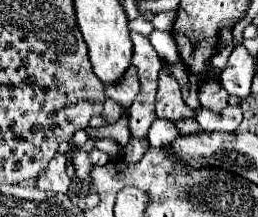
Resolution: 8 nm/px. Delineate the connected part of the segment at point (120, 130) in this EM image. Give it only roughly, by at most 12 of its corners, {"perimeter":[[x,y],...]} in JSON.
{"perimeter":[[127,119],[111,125],[87,127],[89,139],[109,137],[127,145],[131,135]]}

